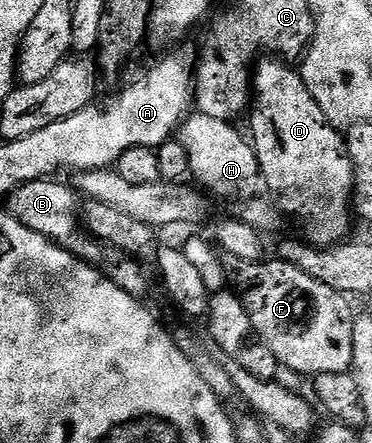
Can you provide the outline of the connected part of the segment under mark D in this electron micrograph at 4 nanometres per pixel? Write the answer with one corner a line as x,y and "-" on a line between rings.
260,58
252,74
252,132
250,143
256,149
260,179
269,188
271,199
285,217
293,216
304,227
303,239
317,248
331,248
349,239
348,231
354,221
354,185
356,169
348,157
345,137
338,133
337,125
329,122
322,106
314,102
306,82
291,63
279,58

